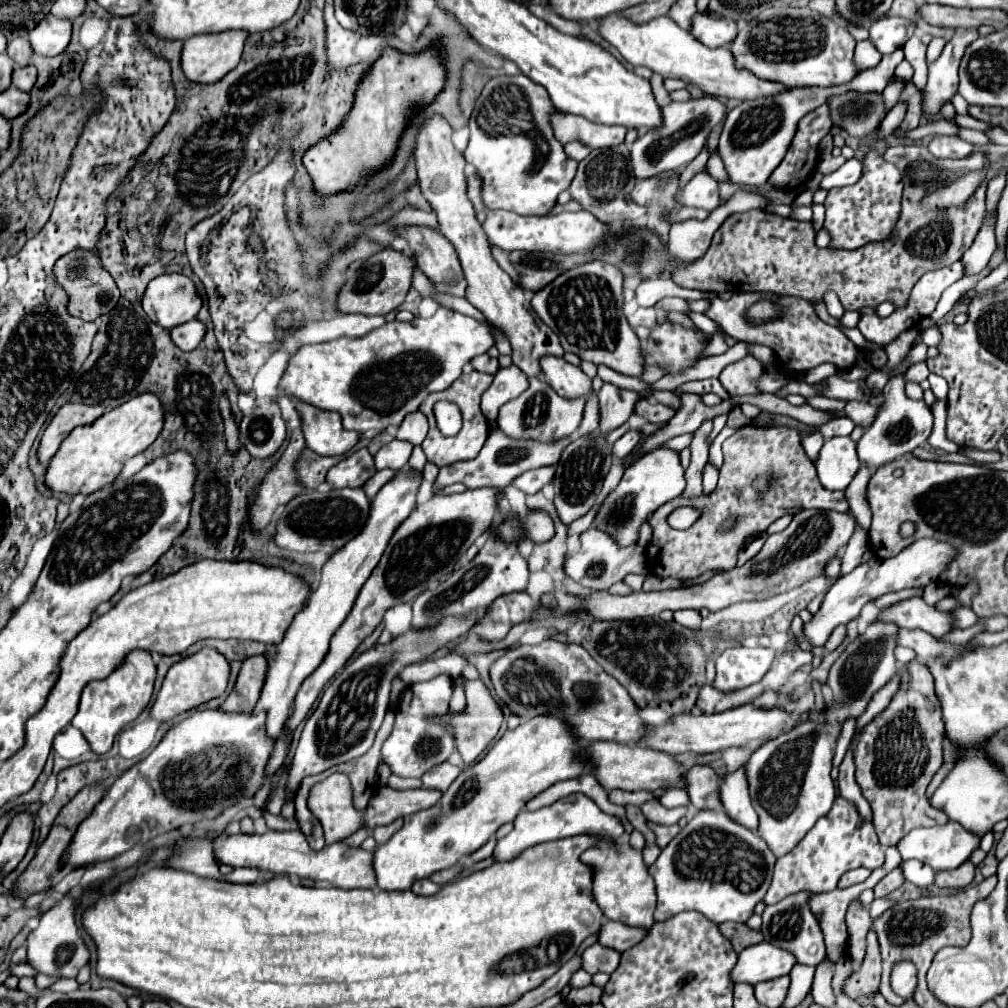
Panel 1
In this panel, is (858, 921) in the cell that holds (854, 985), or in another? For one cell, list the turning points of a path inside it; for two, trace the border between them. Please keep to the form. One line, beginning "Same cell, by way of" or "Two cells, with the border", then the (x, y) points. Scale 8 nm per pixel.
Two cells, with the border (856, 966), (861, 964), (863, 958), (865, 957), (866, 938), (871, 928)

